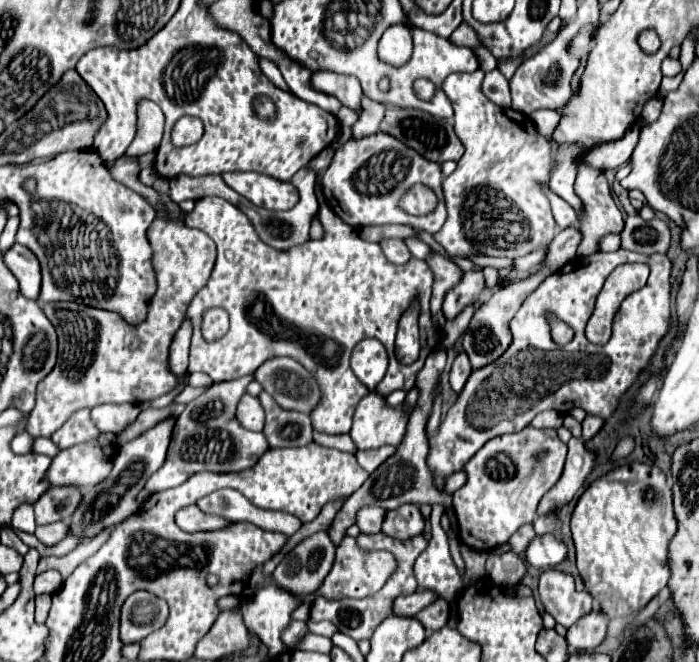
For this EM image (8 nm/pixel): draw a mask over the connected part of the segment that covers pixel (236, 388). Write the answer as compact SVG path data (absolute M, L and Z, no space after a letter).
M242 376L230 382L212 384L202 396L188 402L186 410L176 418L172 440L168 448L168 456L164 466L150 476L146 482L146 490L168 490L182 484L194 472L242 472L252 468L262 454L269 448L262 432L252 432L242 428L238 420L234 420L234 410L242 392L246 392L248 384L254 376Z

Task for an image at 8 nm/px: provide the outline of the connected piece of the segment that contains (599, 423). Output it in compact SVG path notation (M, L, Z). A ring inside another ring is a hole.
M586 416L586 420L582 422L582 440L584 442L588 442L588 440L592 440L598 432L600 432L600 428L604 426L604 420L602 418L598 418L598 416Z

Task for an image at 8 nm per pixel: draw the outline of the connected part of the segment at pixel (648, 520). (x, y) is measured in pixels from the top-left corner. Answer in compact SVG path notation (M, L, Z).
M632 462L616 466L608 474L596 478L578 498L570 529L576 546L576 566L586 590L610 618L630 616L632 612L644 608L666 586L670 578L666 566L666 546L674 536L676 522L672 512L672 492L666 484L664 472L658 466Z

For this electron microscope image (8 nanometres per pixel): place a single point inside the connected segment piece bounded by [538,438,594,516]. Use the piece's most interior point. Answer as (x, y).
(579, 463)

